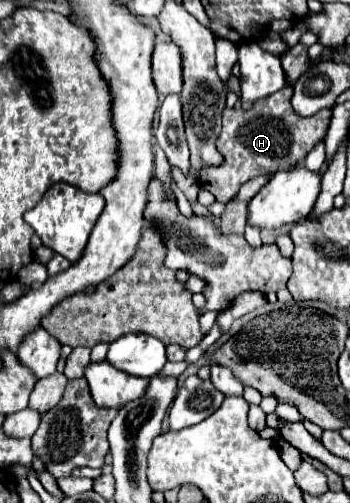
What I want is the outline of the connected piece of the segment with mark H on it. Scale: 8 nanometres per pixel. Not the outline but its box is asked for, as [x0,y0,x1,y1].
[198,87,330,203]

